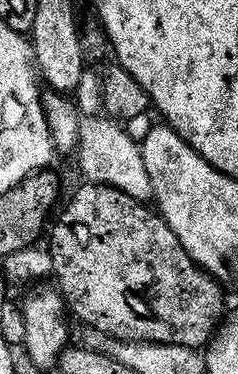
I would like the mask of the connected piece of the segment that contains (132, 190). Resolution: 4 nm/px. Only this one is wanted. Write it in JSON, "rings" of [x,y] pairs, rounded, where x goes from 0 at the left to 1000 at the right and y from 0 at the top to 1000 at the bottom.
{"rings":[[[382,318],[349,345],[349,433],[332,452],[387,495],[454,495],[559,532],[618,543],[651,524],[626,457],[609,452],[601,401],[580,374],[529,356],[513,332],[466,318]]]}

